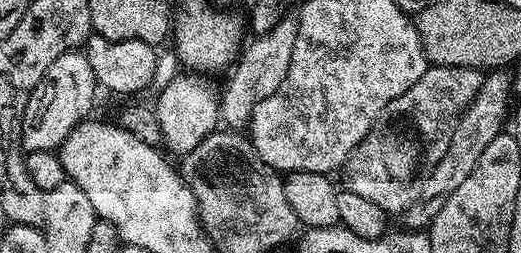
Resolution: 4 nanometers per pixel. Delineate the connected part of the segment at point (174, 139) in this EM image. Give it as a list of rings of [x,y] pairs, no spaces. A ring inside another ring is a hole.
[[[181,71],[171,83],[160,88],[161,95],[155,104],[159,121],[159,131],[166,150],[171,149],[176,155],[195,151],[207,135],[211,135],[219,125],[221,116],[221,98],[218,86],[213,86],[208,76],[192,71]],[[169,148],[169,149],[168,149]]]

